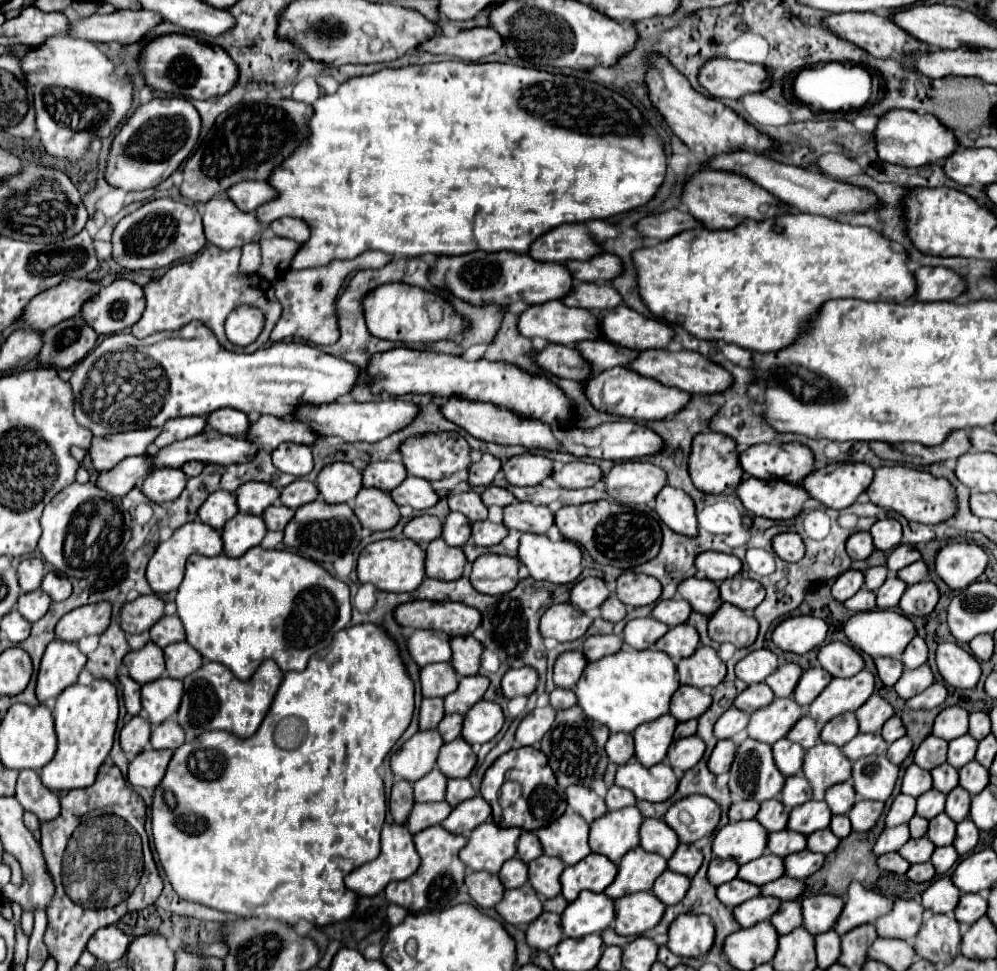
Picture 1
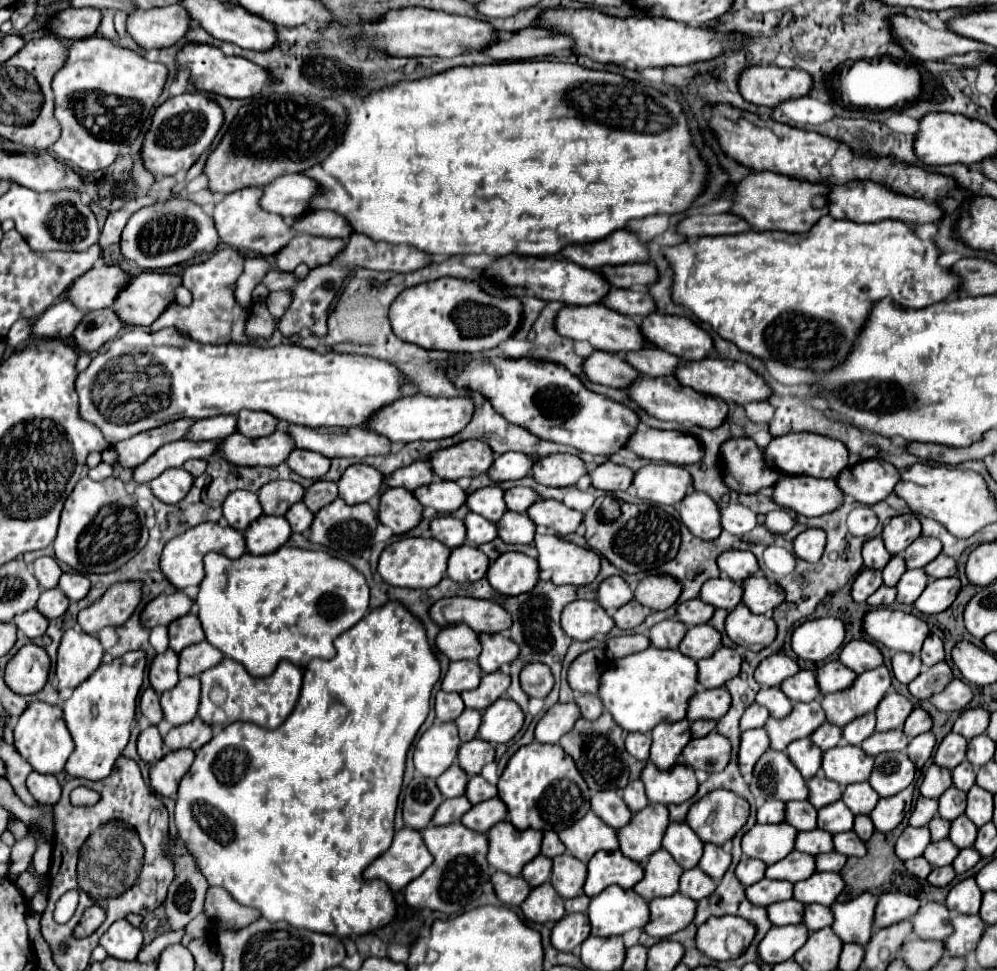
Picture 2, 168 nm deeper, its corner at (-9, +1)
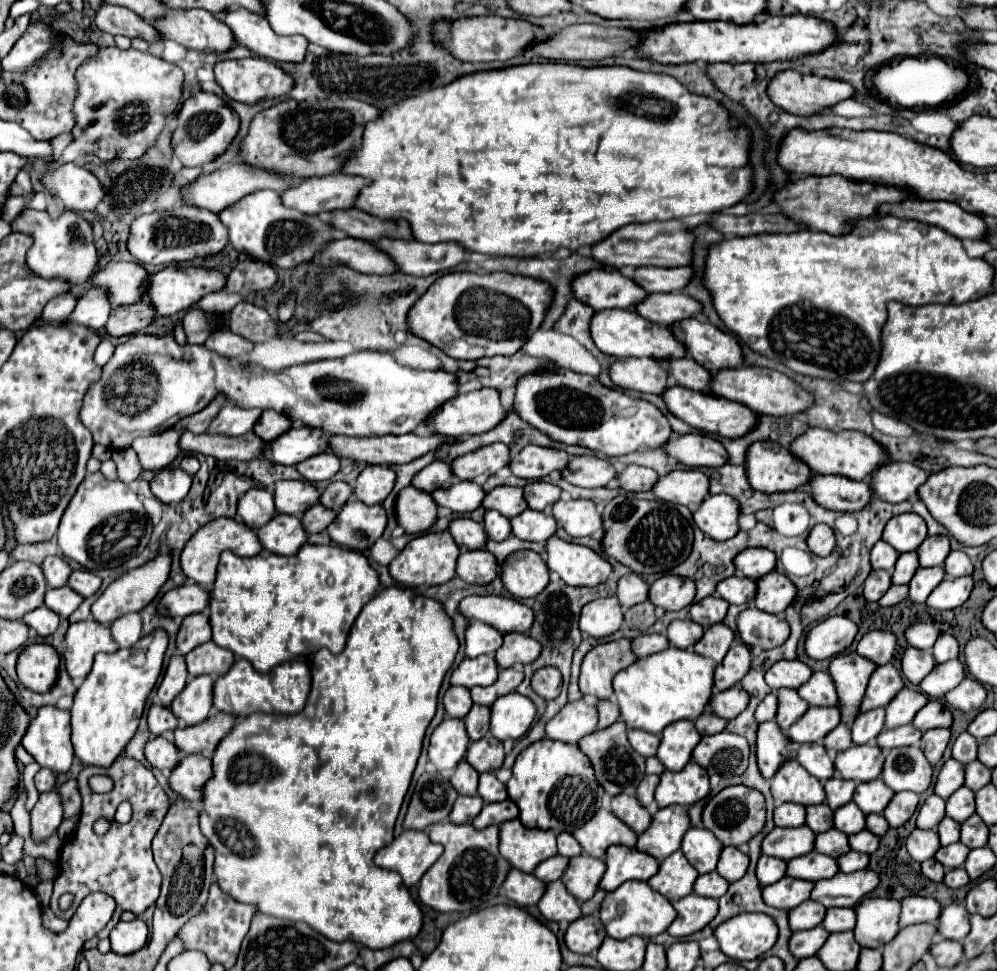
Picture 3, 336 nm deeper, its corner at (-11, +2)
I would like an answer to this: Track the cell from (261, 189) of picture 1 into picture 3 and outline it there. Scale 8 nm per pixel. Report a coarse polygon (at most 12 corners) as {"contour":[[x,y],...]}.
{"contour":[[359,176],[303,178],[281,194],[303,214],[351,208]]}

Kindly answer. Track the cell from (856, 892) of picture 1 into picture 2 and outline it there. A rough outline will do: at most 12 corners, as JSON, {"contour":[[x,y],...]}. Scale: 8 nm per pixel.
{"contour":[[885,893],[875,909],[875,927],[911,919],[921,901]]}

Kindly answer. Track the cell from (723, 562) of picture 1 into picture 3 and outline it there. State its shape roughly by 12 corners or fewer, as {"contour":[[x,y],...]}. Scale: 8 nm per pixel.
{"contour":[[745,548],[733,560],[735,574],[751,580],[775,568],[767,548]]}

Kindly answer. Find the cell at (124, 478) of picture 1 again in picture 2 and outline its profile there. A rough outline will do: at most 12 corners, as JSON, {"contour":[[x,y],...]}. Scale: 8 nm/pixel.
{"contour":[[173,441],[135,469],[149,483],[187,459],[207,459],[219,441]]}

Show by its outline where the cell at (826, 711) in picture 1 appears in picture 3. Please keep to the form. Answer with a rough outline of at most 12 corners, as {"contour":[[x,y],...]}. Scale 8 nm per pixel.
{"contour":[[893,664],[877,666],[859,714],[887,706],[903,680]]}

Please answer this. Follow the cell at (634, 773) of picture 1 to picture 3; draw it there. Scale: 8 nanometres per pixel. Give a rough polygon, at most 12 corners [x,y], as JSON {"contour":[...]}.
{"contour":[[691,762],[659,776],[659,808],[691,806],[709,794],[709,776]]}

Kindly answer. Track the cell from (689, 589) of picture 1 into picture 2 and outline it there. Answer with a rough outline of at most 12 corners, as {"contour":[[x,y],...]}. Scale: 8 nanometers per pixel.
{"contour":[[717,577],[703,585],[701,599],[721,609],[735,609],[741,583]]}

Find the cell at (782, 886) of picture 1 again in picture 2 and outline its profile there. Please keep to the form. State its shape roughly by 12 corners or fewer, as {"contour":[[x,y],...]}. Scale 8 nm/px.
{"contour":[[839,873],[795,883],[793,899],[833,905],[845,883]]}

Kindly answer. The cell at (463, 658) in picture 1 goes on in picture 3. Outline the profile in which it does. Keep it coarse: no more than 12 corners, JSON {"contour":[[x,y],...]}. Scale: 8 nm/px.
{"contour":[[505,634],[495,652],[499,668],[527,664],[539,642],[527,634]]}

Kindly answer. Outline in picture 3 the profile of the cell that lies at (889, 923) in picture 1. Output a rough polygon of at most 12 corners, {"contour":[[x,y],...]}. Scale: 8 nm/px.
{"contour":[[963,904],[941,908],[937,936],[961,942],[969,932]]}

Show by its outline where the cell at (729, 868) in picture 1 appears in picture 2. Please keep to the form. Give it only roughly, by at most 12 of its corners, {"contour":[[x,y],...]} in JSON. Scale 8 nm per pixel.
{"contour":[[743,857],[735,875],[745,887],[761,881],[767,865]]}

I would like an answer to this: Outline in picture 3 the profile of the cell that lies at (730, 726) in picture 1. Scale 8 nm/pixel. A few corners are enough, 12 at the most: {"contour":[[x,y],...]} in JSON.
{"contour":[[775,692],[767,694],[755,710],[757,722],[775,718]]}

